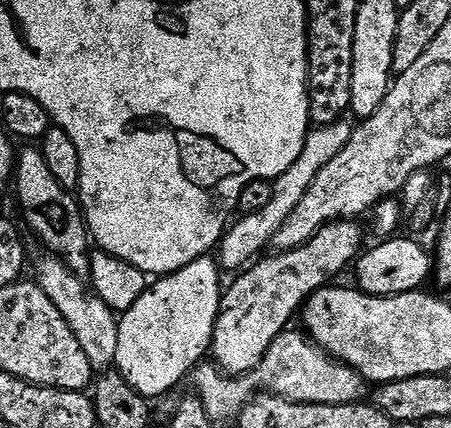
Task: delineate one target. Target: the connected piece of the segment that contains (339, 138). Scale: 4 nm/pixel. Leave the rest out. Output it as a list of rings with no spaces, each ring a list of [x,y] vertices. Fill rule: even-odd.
[[[342,120],[336,121],[332,125],[318,125],[309,128],[308,138],[302,147],[302,155],[298,155],[298,159],[294,159],[294,163],[290,163],[288,170],[272,182],[274,196],[270,198],[269,205],[262,207],[262,211],[258,211],[254,215],[241,216],[240,222],[237,220],[220,238],[218,264],[221,270],[243,270],[245,266],[255,262],[265,252],[264,248],[267,250],[271,246],[274,235],[278,233],[282,223],[286,223],[286,219],[290,219],[294,207],[298,207],[298,202],[302,200],[302,195],[306,195],[306,191],[310,191],[310,183],[314,183],[318,171],[322,171],[322,167],[326,167],[326,163],[330,163],[330,159],[334,159],[334,155],[338,155],[338,151],[342,151],[342,147],[346,147],[346,143],[350,143],[353,126],[348,124],[347,120]]]

